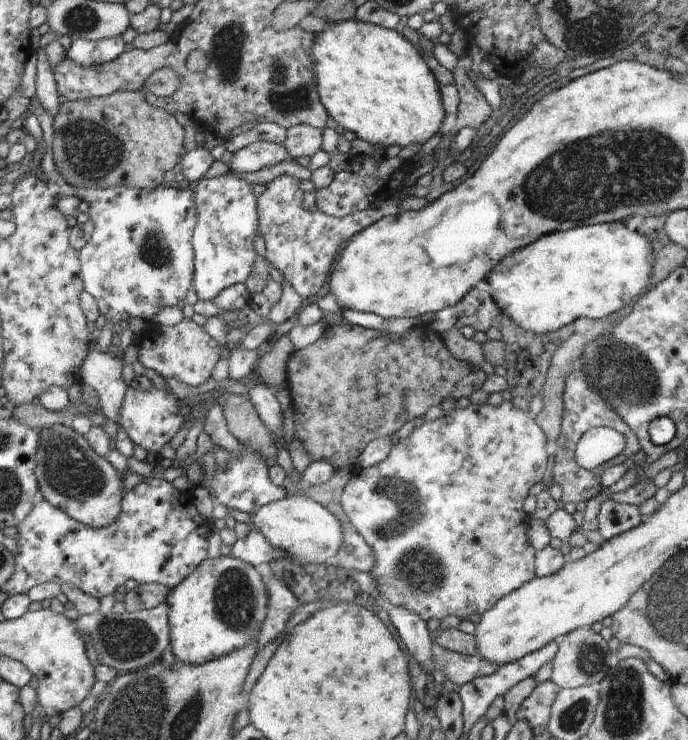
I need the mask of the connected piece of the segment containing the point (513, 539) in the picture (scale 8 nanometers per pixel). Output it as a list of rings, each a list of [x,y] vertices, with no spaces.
[[[503,400],[499,406],[486,403],[470,403],[465,408],[458,407],[453,411],[433,421],[416,425],[410,435],[403,439],[395,439],[390,453],[384,460],[367,468],[357,468],[352,477],[346,483],[342,495],[339,498],[341,508],[349,518],[352,526],[364,537],[371,550],[374,551],[374,566],[371,568],[371,577],[375,580],[379,598],[385,609],[388,607],[402,607],[411,613],[417,614],[423,621],[443,620],[446,616],[457,616],[461,620],[476,614],[483,615],[490,610],[496,602],[507,594],[515,591],[519,586],[532,580],[535,574],[535,548],[529,545],[527,528],[530,525],[531,516],[524,511],[524,500],[530,494],[529,490],[537,482],[542,483],[544,472],[548,468],[546,453],[546,438],[542,429],[532,416],[526,411],[520,410],[511,401]]]

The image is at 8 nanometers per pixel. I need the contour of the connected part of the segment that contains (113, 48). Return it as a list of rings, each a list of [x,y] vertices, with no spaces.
[[[122,37],[91,41],[76,39],[72,41],[66,56],[78,66],[89,67],[116,60],[126,48]]]

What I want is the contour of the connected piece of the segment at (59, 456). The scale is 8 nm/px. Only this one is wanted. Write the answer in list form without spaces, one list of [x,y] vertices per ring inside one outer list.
[[[60,423],[40,429],[35,457],[35,475],[42,499],[89,527],[106,528],[118,518],[126,494],[124,481],[128,468],[123,471],[123,476],[119,476],[106,459],[96,454],[84,435],[74,431],[70,424]]]

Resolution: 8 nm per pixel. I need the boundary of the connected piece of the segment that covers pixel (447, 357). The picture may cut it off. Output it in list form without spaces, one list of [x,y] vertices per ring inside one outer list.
[[[340,323],[332,326],[325,333],[322,334],[316,342],[312,345],[306,346],[305,349],[295,350],[287,360],[287,384],[289,396],[291,397],[291,404],[293,408],[295,420],[295,435],[299,438],[302,446],[307,450],[312,461],[326,461],[329,462],[335,469],[346,468],[346,466],[357,466],[357,458],[364,450],[366,445],[376,438],[389,436],[394,438],[395,433],[404,426],[408,421],[414,422],[416,418],[423,420],[424,414],[432,406],[438,406],[445,398],[459,399],[462,396],[470,396],[472,392],[480,390],[484,382],[486,382],[488,375],[484,373],[481,367],[477,367],[457,359],[444,344],[441,336],[430,325],[421,323],[416,328],[408,329],[404,333],[385,333],[367,329],[365,327],[354,326],[349,323]]]

